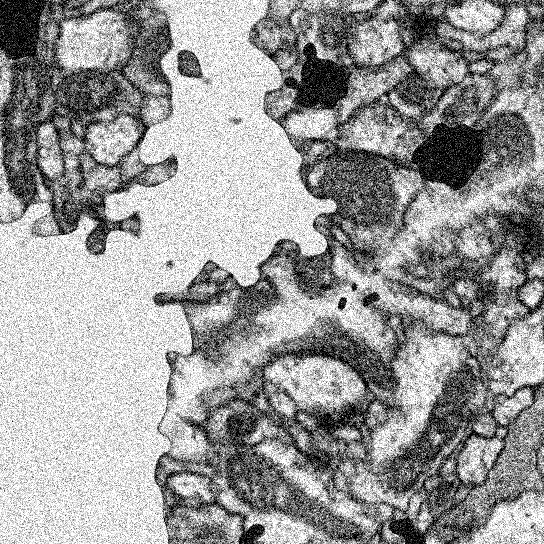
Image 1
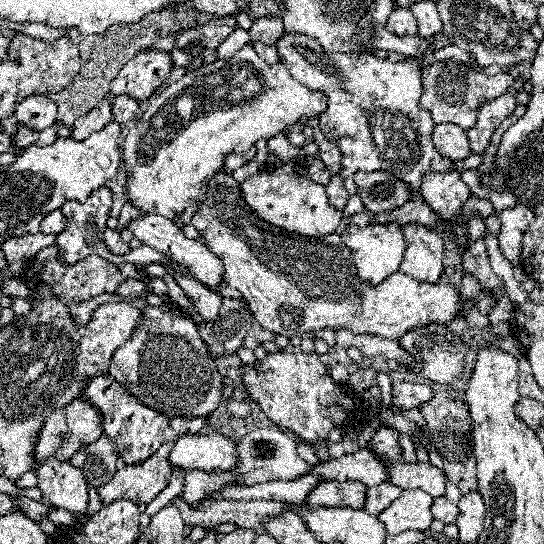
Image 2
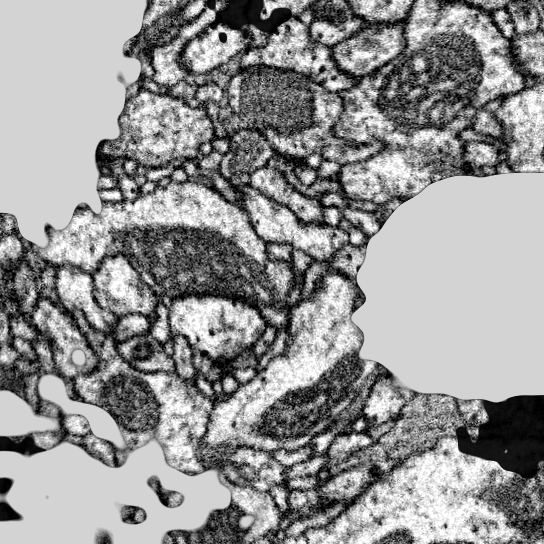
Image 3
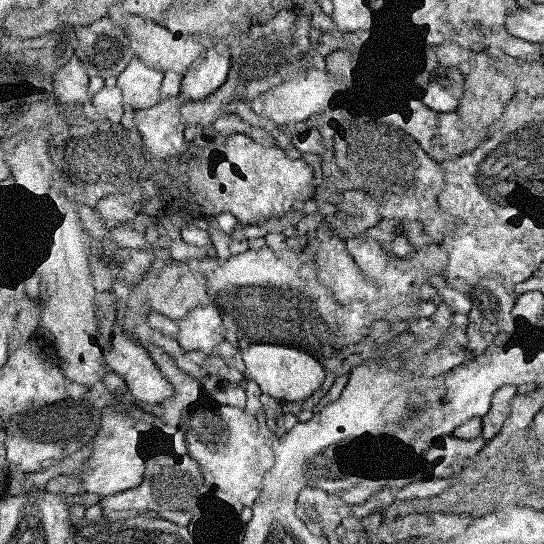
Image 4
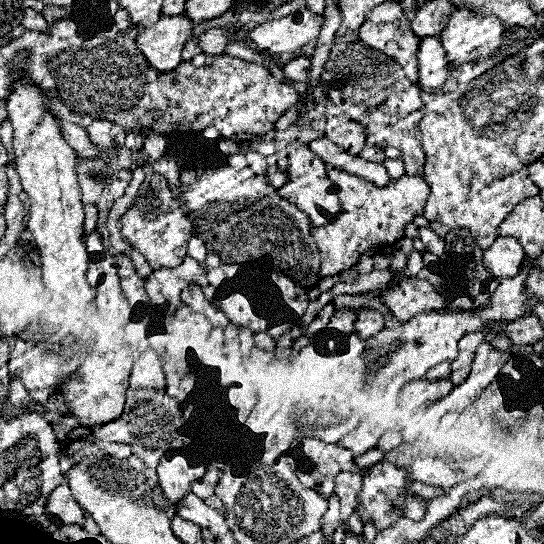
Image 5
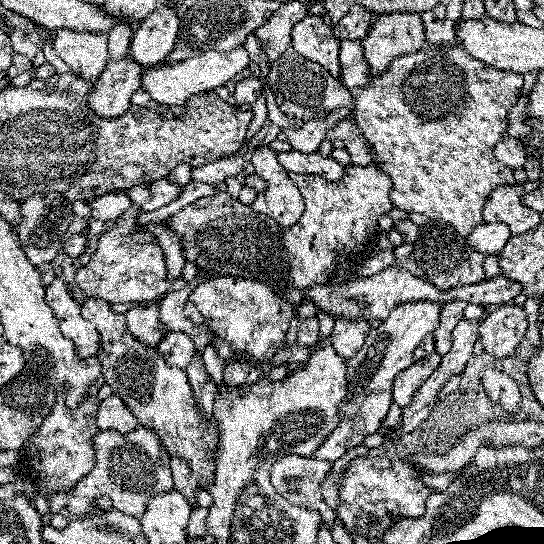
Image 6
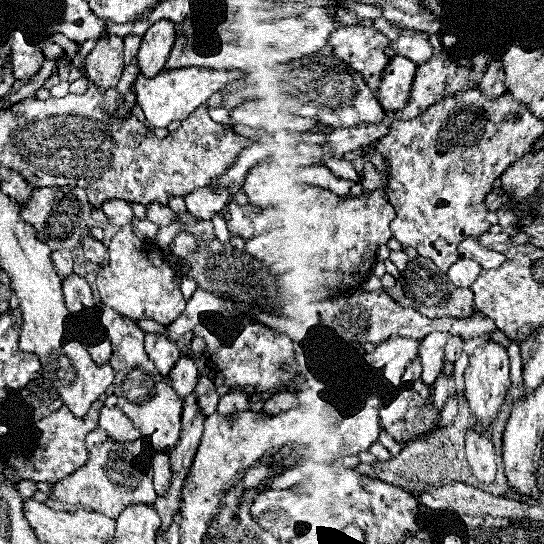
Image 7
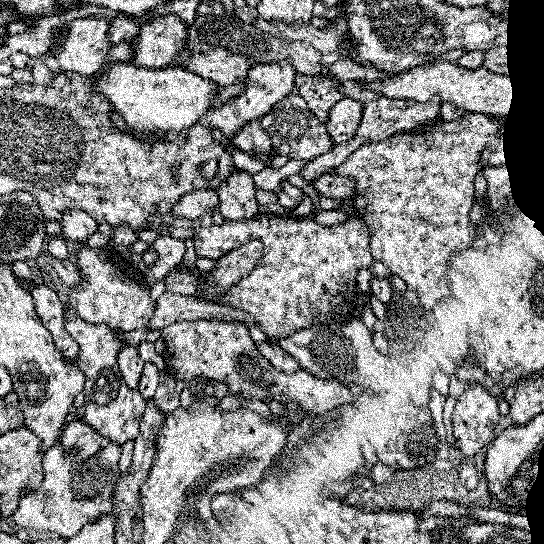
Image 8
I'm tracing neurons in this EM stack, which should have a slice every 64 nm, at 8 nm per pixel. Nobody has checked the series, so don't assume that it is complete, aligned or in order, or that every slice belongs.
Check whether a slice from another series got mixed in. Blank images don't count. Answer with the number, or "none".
none

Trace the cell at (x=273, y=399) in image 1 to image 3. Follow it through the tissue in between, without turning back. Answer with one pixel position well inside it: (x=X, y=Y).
(x=183, y=355)

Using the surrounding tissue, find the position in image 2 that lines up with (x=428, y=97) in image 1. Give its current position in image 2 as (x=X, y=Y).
(x=80, y=458)

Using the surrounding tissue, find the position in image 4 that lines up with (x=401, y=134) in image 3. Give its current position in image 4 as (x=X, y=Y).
(x=493, y=211)

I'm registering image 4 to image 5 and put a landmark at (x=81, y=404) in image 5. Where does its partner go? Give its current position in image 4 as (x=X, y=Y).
(x=87, y=481)

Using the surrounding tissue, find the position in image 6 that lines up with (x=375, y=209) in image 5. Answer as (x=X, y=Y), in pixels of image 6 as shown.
(x=339, y=202)

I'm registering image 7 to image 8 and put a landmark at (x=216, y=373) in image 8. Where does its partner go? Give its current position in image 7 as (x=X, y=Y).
(x=255, y=380)

